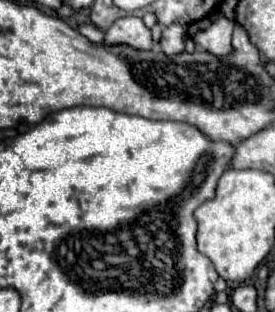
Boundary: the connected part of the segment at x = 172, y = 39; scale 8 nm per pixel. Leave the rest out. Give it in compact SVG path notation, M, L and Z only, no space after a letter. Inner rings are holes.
M169 25L163 27L163 37L161 37L161 49L165 55L177 55L185 51L185 41L187 41L187 29L183 25Z

